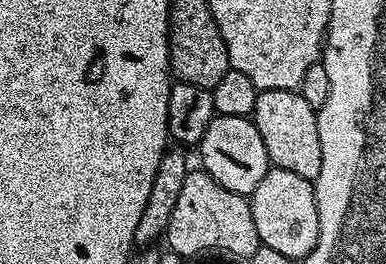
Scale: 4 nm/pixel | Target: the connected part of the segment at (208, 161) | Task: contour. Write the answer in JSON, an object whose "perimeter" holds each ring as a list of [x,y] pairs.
{"perimeter":[[[216,115],[212,123],[208,123],[208,131],[204,131],[204,139],[200,142],[202,149],[201,168],[216,183],[228,187],[228,191],[249,195],[264,179],[264,175],[272,167],[268,159],[268,151],[264,151],[264,139],[260,139],[260,131],[256,131],[250,117]]]}

